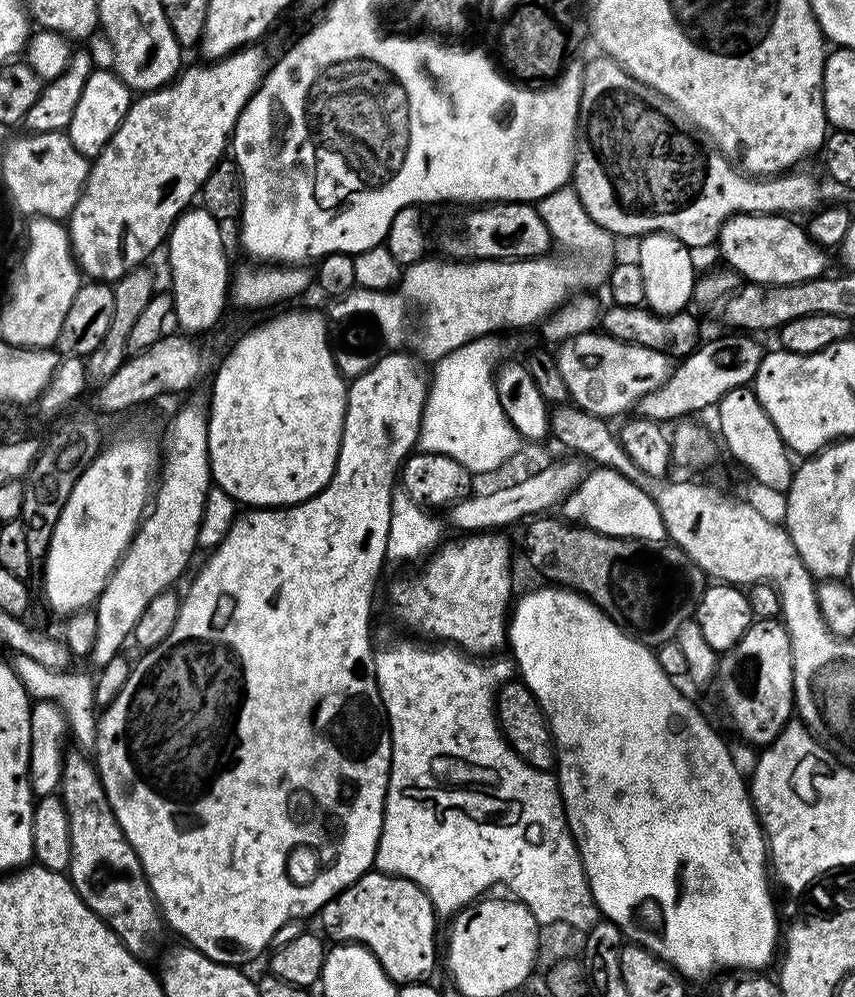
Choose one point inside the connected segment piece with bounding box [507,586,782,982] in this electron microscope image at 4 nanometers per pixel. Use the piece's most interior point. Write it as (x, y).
(674, 854)

